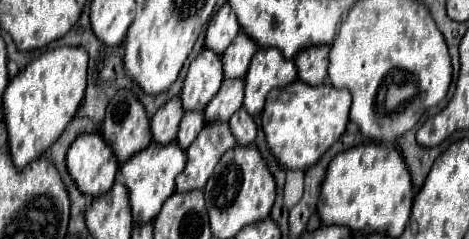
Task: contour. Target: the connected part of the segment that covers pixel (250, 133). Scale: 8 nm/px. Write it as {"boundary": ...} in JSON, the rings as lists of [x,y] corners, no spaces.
{"boundary":[[[245,108],[237,110],[237,112],[231,116],[229,126],[231,126],[231,132],[235,134],[239,146],[241,146],[241,144],[243,144],[243,146],[245,146],[245,144],[251,144],[251,142],[255,140],[255,136],[257,136],[257,126],[255,126],[253,118],[247,114]]]}

